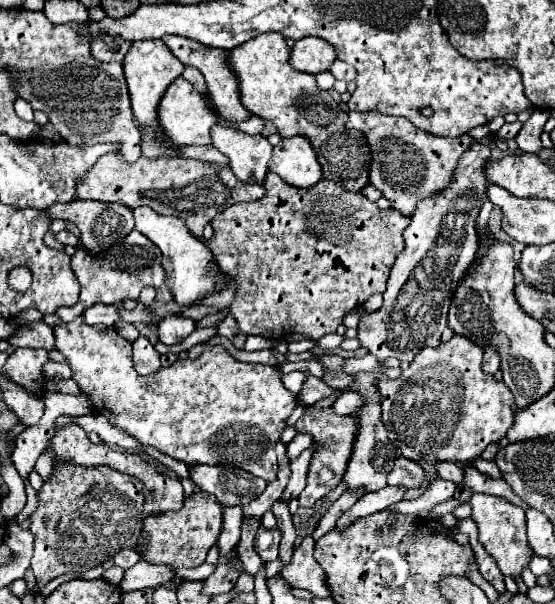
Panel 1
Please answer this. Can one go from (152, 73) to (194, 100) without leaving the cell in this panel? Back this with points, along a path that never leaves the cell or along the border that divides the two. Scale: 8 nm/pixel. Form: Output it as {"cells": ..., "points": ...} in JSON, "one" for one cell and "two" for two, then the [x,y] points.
{"cells":"two","points":[[180,147],[173,144],[163,132],[158,119],[158,107],[167,88],[176,79],[182,77]]}

